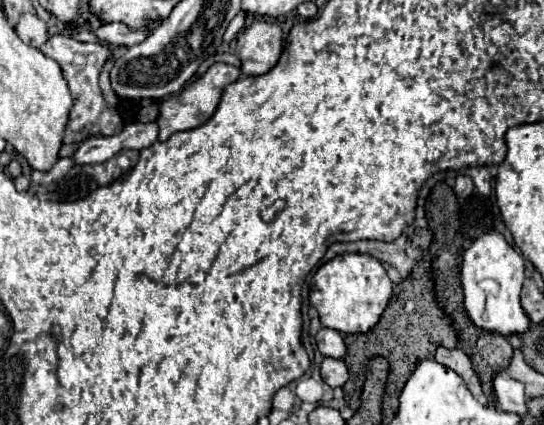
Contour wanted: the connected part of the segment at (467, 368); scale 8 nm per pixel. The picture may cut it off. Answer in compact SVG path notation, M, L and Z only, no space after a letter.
M441 346L441 348L437 350L437 354L435 354L435 360L437 360L439 364L443 364L443 366L455 370L455 372L465 380L465 384L467 384L467 388L471 390L471 394L473 394L481 404L487 404L487 398L485 398L485 394L483 394L483 390L481 390L481 382L479 382L477 374L473 372L473 366L471 366L469 356L467 356L463 350L457 350L457 348L449 350L449 348L443 348L443 346Z

